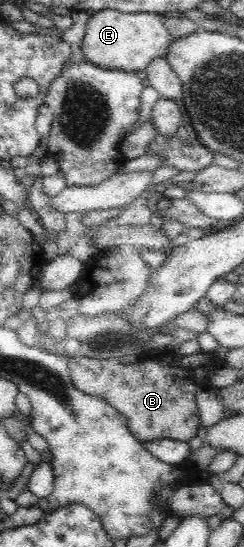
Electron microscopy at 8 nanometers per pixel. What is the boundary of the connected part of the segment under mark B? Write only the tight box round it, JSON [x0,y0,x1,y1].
[69,350,219,444]

